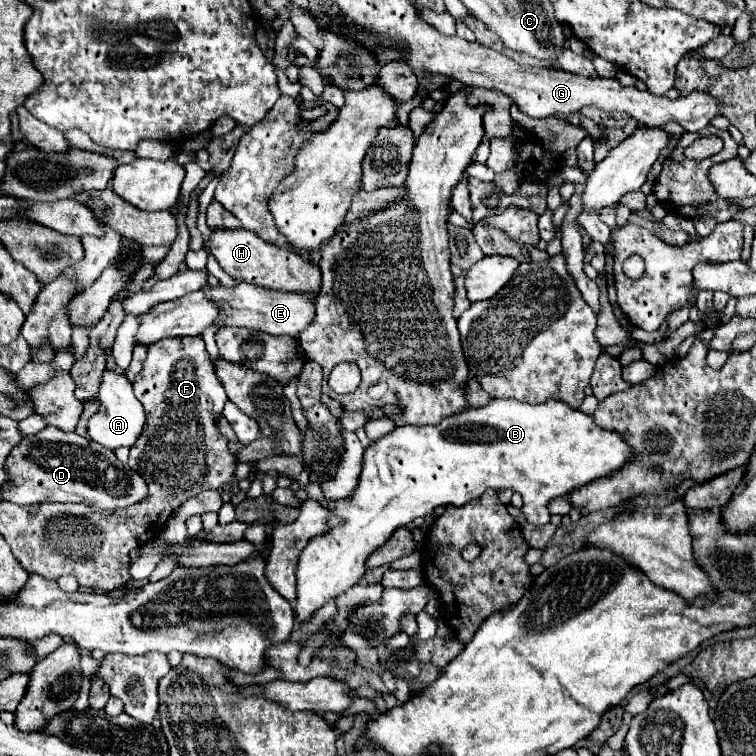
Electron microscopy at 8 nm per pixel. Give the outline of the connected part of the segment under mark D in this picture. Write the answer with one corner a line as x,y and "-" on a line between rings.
46,426
34,436
24,436
20,446
12,448
4,470
8,470
8,476
12,478
8,502
14,504
82,502
100,510
116,510
146,498
142,476
128,464
122,464
112,450
104,450
88,438
78,436
76,432
62,432
56,426

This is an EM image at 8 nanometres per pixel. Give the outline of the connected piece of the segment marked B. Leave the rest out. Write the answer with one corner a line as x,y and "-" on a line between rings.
496,398
484,408
468,408
436,426
400,426
366,448
364,470
360,474
360,486
356,488
356,494
352,494
352,498
346,502
324,502
336,516
344,518
346,524
330,528
328,532
312,538
312,542
302,550
296,574
298,600
294,612
298,620
306,620
330,598
354,586
366,572
364,560
368,558
368,554
382,546
392,530
406,526
414,518
432,514
436,506
464,506
466,502
484,494
486,488
512,488
514,492
522,494
522,514
526,522
546,524
550,522
548,500
556,496
566,496
576,488
590,484
592,480
610,476
622,470
634,458
636,454
632,446
622,438
622,434
600,428
592,416
574,410
566,402
558,400
532,406
526,402

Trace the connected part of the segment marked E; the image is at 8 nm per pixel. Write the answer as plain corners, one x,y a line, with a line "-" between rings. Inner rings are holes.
238,282
236,290
230,292
226,286
206,286
206,294
218,302
220,306
220,318
216,320
218,324
224,326
236,326
236,328
250,328
250,330
262,330
274,336
286,334
286,336
300,336
302,330
312,324
316,316
316,294
312,292
280,292
280,290
270,290
270,288
258,288
246,282

